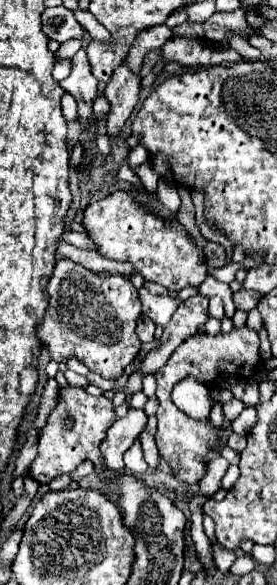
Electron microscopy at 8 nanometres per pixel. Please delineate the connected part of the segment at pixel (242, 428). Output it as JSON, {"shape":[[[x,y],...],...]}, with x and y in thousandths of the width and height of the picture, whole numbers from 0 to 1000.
{"shape":[[[884,697],[884,701],[856,711],[856,718],[841,718],[834,732],[841,732],[848,742],[884,745],[884,742],[913,732],[921,718],[928,718],[928,701],[921,701],[921,697]]]}

